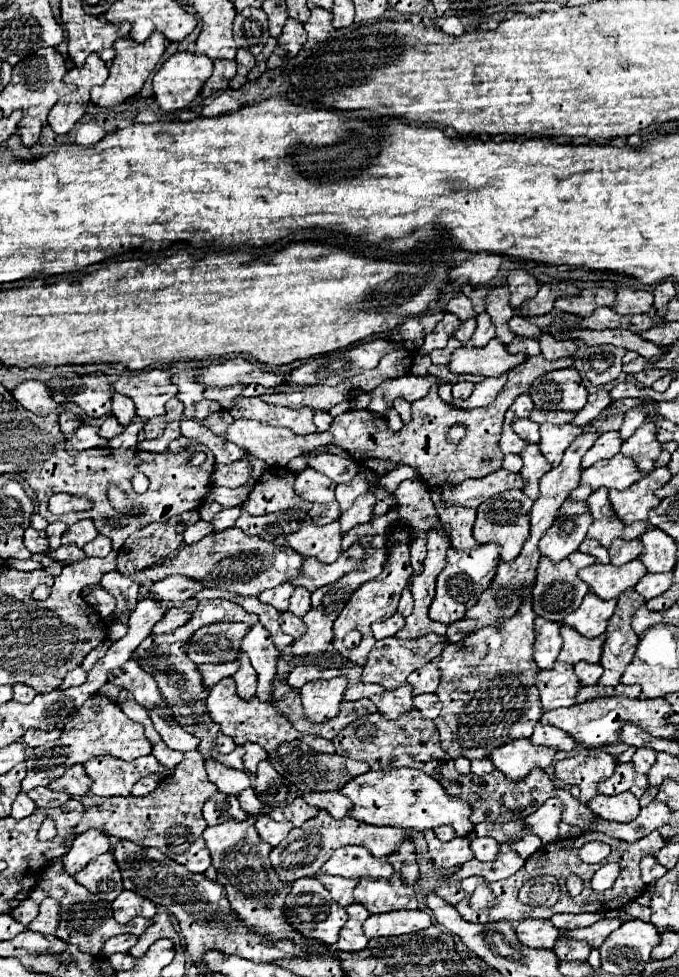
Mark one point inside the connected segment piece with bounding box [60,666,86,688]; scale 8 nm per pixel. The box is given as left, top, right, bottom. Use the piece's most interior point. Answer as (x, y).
(76, 677)

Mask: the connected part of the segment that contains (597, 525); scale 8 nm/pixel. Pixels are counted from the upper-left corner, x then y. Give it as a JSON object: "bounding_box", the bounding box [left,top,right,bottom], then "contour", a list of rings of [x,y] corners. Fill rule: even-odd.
{"bounding_box":[588,488,648,548],"contour":[[[600,488],[588,498],[590,514],[594,518],[594,524],[588,530],[590,538],[596,538],[604,548],[610,548],[614,538],[624,538],[624,540],[634,540],[640,538],[648,530],[648,522],[634,522],[632,526],[624,526],[624,522],[616,516],[610,500],[608,500],[608,490]]]}

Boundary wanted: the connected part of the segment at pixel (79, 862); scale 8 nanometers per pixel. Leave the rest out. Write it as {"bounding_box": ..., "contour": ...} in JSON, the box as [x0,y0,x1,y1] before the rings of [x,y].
{"bounding_box":[62,830,112,876],"contour":[[[86,830],[80,836],[74,838],[74,844],[70,848],[70,852],[62,858],[64,862],[64,870],[74,876],[76,872],[80,872],[88,862],[92,862],[96,856],[106,854],[112,848],[110,838],[106,832],[98,832],[98,830]]]}

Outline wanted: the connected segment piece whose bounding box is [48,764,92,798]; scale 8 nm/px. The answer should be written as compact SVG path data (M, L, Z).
M76 764L76 766L68 768L68 772L62 778L54 780L48 788L56 790L56 792L66 792L72 798L76 798L76 796L86 796L88 794L90 782L92 780L88 780L88 776L84 772L84 766L82 764Z

